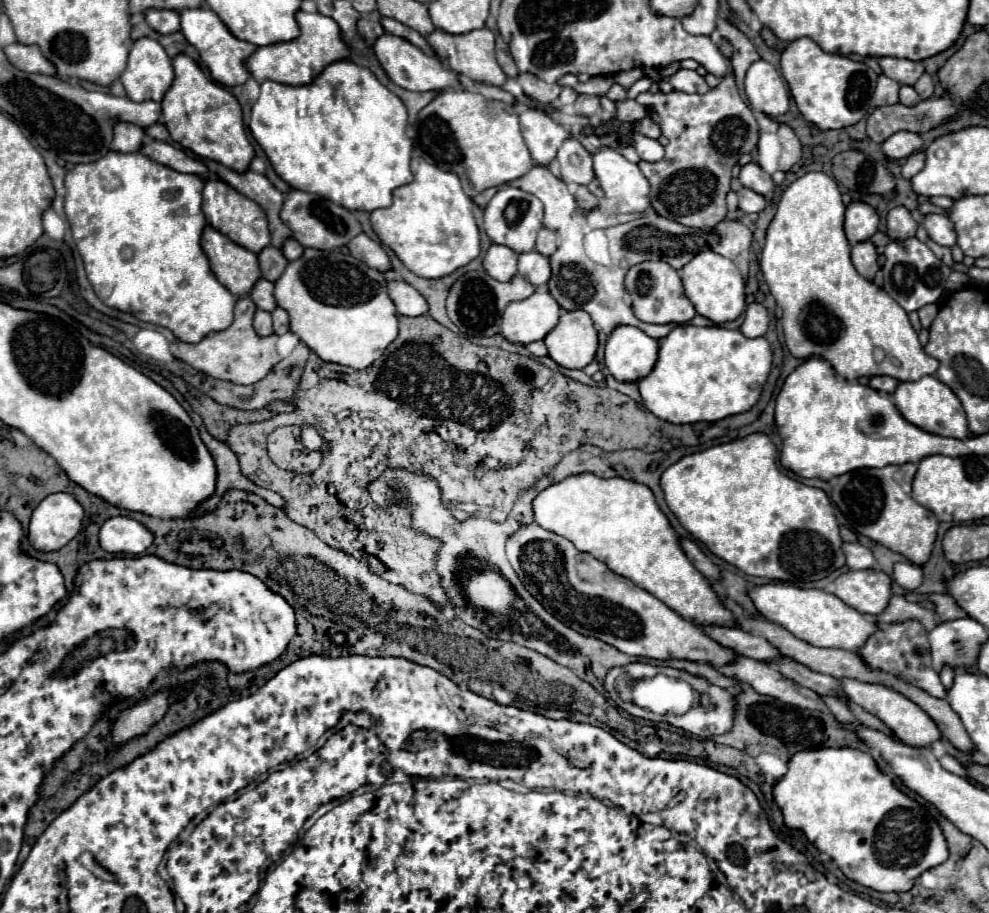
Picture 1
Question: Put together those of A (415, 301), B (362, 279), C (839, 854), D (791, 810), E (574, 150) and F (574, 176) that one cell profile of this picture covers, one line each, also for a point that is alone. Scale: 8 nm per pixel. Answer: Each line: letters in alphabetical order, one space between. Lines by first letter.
A
B
C D
E F

